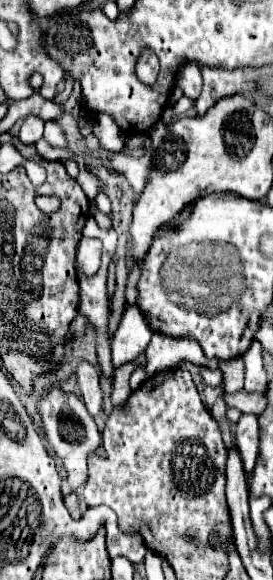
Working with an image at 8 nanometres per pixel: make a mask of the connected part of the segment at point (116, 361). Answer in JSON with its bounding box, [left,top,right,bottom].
[111,306,153,368]

